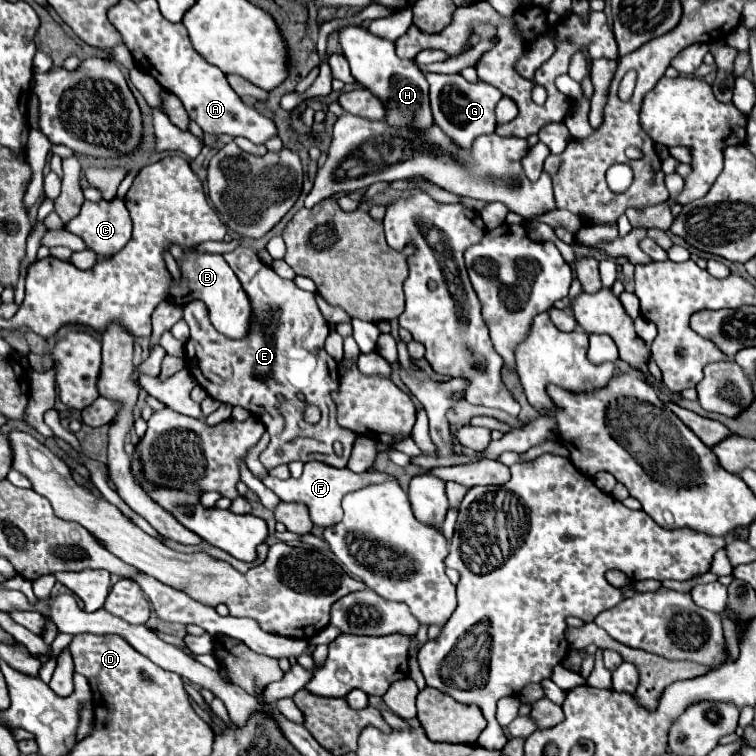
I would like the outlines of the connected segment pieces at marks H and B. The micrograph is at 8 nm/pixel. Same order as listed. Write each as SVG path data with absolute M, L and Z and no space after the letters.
M345 25L339 29L339 43L345 59L351 65L351 73L359 85L373 91L387 107L387 123L393 127L409 125L413 129L427 129L433 123L429 109L429 85L425 75L417 69L415 61L399 59L395 55L395 43L381 39L363 25Z
M189 247L189 249L183 249L183 259L177 261L177 265L179 265L181 277L171 279L167 301L175 303L175 305L187 305L189 299L201 299L207 305L211 325L219 333L223 333L229 339L245 337L249 331L251 305L249 305L249 299L247 299L239 279L235 277L235 273L227 265L227 261L223 259L223 255L199 253L199 251L195 251L195 247Z

